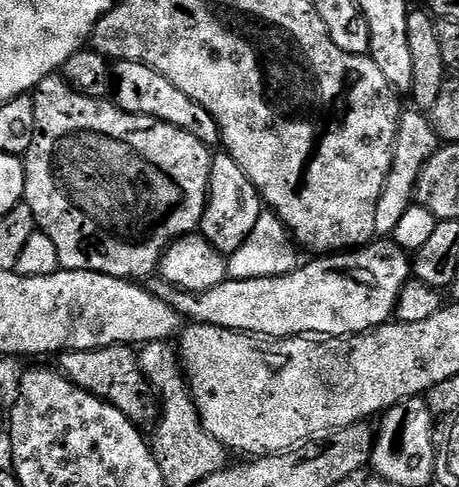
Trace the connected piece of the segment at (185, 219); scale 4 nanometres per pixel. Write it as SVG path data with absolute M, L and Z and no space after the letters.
M63 77L44 78L36 85L34 91L34 144L30 144L27 154L23 155L24 164L24 197L30 204L30 212L34 212L34 220L43 234L50 236L54 248L58 248L58 260L62 270L89 270L115 278L129 280L151 279L157 273L160 258L168 245L187 234L200 230L200 221L204 219L204 209L208 203L208 181L213 155L209 147L202 144L190 132L178 128L169 122L163 122L150 116L131 114L121 110L115 101L103 98L82 96L77 90L68 89Z

